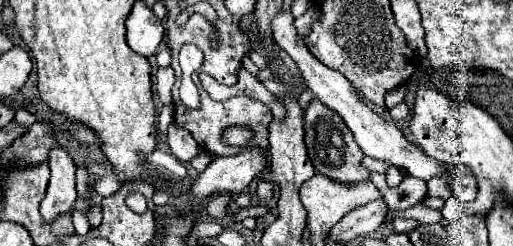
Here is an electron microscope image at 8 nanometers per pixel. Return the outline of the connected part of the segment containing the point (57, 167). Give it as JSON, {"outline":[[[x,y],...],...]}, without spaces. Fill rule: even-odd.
{"outline":[[[64,149],[50,151],[50,183],[44,201],[40,203],[40,213],[46,221],[56,219],[58,215],[70,213],[76,203],[76,189],[74,189],[74,171],[76,165],[72,163],[70,155]]]}

